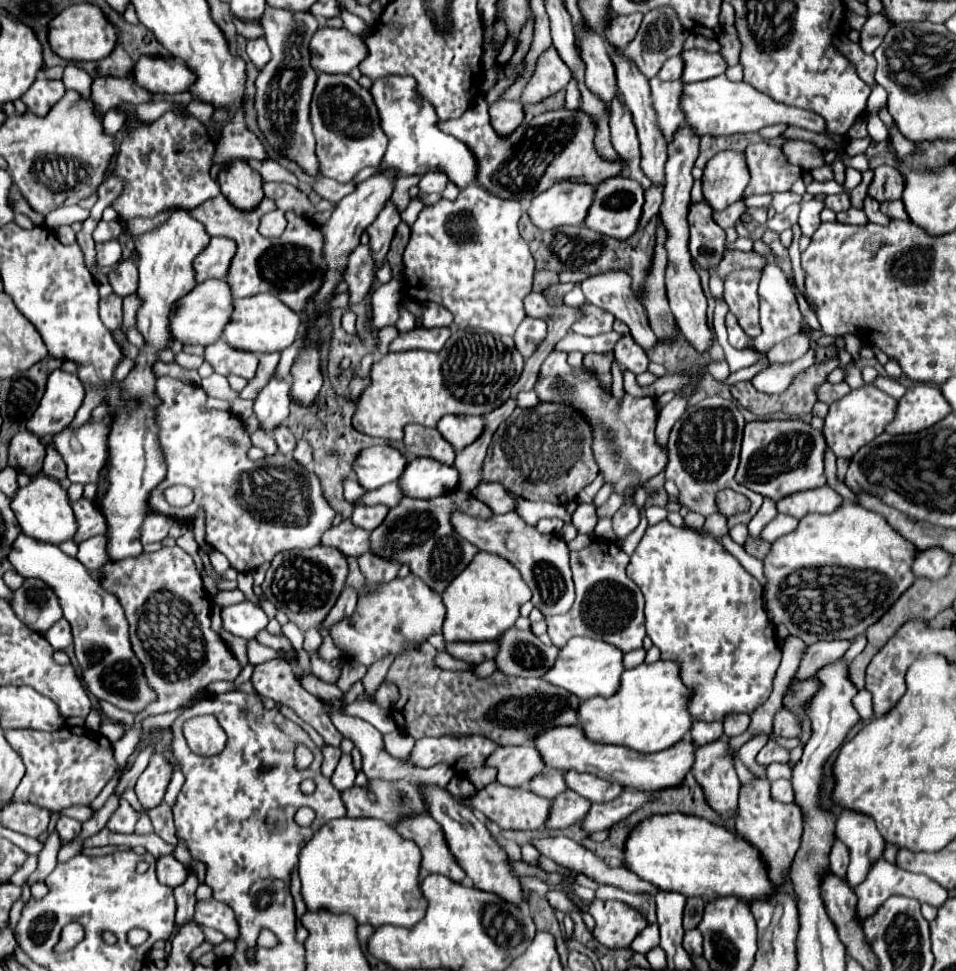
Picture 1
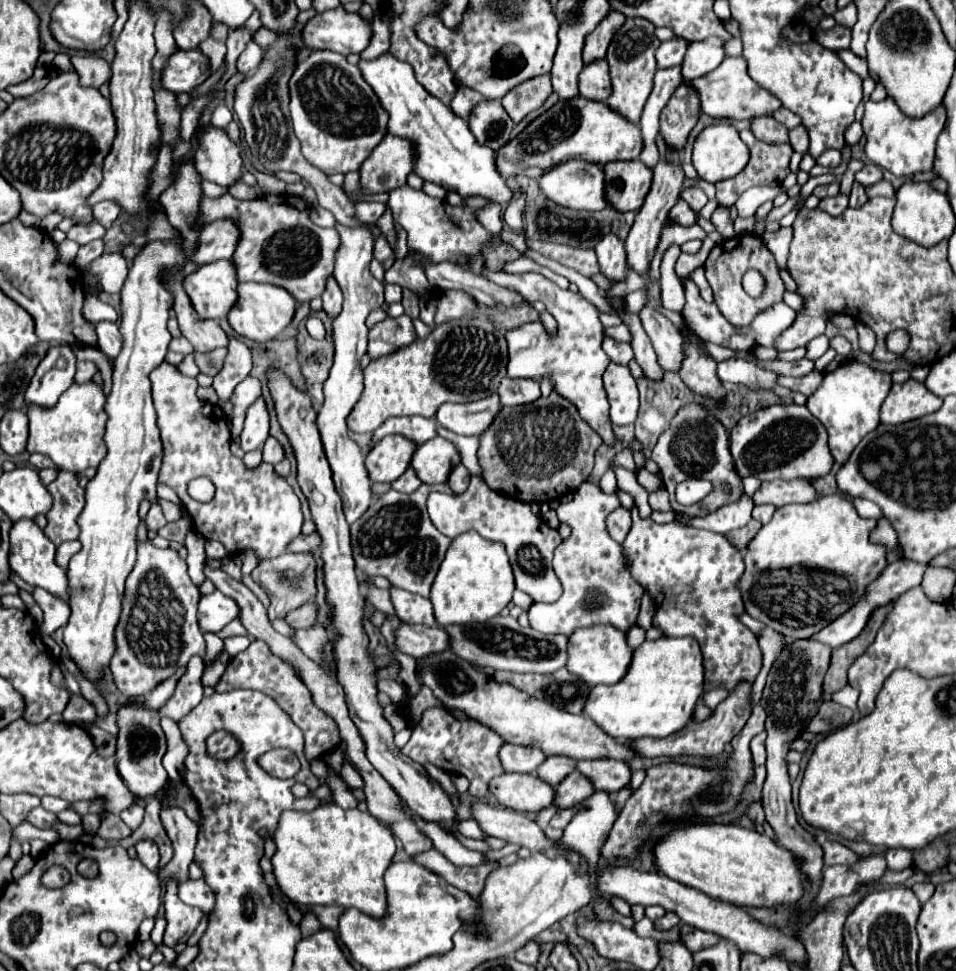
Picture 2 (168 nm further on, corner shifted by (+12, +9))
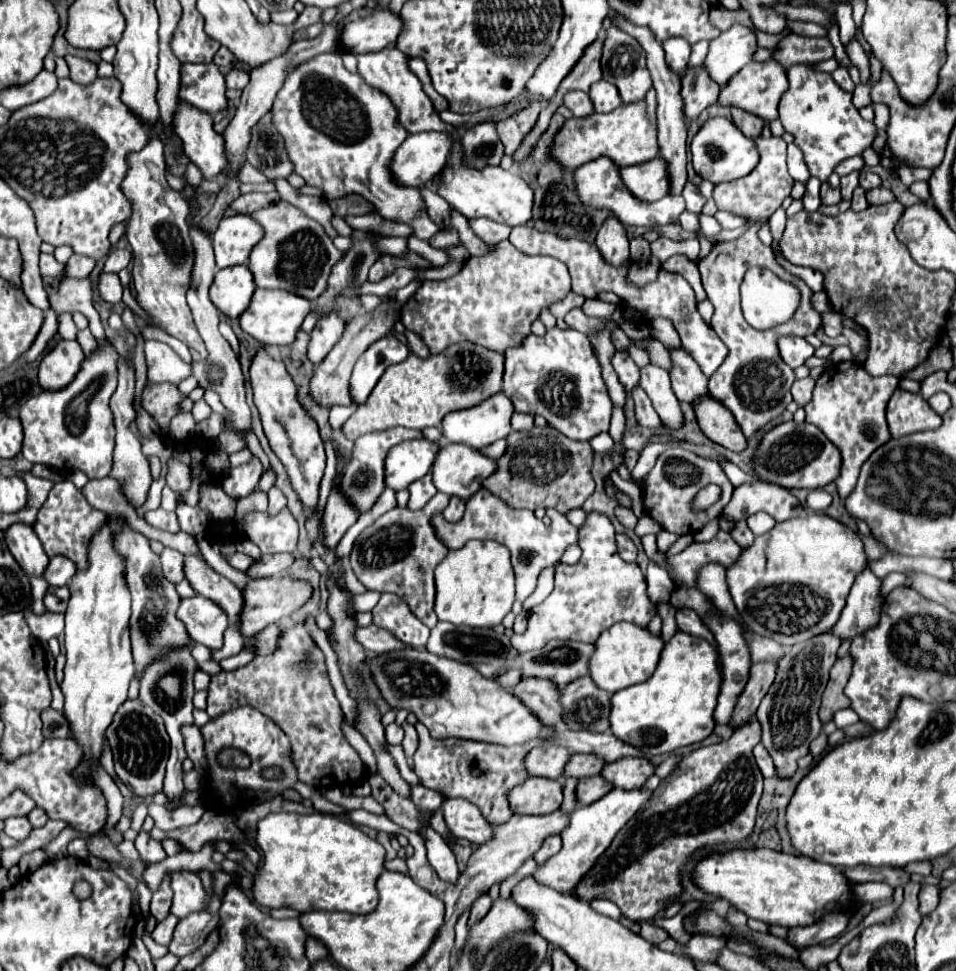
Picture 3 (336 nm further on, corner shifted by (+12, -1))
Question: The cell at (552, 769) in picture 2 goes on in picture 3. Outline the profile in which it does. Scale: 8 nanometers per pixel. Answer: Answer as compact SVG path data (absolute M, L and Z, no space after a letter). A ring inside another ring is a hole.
M578 753L570 757L570 763L566 765L564 777L586 777L586 775L598 775L602 767L606 765L604 757L590 755L590 753Z

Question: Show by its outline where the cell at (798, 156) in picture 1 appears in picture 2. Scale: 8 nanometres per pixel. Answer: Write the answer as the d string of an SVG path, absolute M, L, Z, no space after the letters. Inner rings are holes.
M758 117L752 121L752 133L764 141L764 143L772 143L772 145L790 145L790 137L788 137L788 129L778 123L774 117Z

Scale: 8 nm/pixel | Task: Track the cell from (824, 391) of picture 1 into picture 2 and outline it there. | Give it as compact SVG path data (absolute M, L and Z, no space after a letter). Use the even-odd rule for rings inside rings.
M812 371L812 373L804 375L804 377L778 377L778 385L788 387L792 391L800 391L800 393L804 393L808 397L818 389L822 379L824 379L824 375L820 371Z

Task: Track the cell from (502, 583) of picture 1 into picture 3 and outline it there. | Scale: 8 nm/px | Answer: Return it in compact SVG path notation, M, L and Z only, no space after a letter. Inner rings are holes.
M470 541L450 551L434 571L436 615L440 621L470 627L496 627L512 611L514 571L510 551L498 541Z

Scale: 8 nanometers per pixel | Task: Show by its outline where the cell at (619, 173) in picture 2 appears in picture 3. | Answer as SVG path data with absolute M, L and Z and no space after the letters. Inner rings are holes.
M662 157L624 167L622 181L632 191L632 195L636 195L638 199L644 199L648 203L658 201L670 193L668 163Z

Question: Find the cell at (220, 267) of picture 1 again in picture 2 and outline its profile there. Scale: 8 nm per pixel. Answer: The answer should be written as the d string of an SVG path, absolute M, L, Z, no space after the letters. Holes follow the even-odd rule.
M230 219L212 221L200 231L196 249L192 253L194 265L206 265L220 259L230 259L238 243L238 227Z

